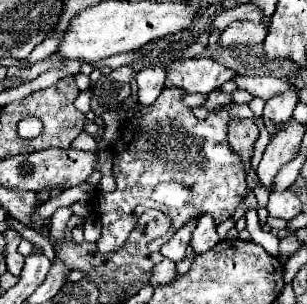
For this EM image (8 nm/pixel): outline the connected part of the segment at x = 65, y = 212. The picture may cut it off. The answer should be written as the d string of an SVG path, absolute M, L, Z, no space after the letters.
M60 207L60 209L56 209L56 213L54 213L52 219L50 219L50 225L52 225L50 233L52 233L52 237L56 237L56 239L62 239L62 237L64 237L64 233L66 233L66 223L68 223L70 217L72 217L72 209L70 209L70 207Z

